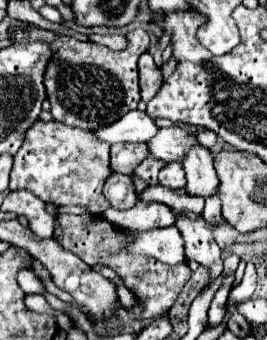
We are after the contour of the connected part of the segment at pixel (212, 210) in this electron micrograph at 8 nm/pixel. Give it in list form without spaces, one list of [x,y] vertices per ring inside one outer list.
[[[216,191],[210,199],[206,199],[206,207],[204,207],[202,217],[204,217],[206,223],[210,223],[210,225],[218,225],[218,223],[222,221],[222,213],[220,213],[220,195],[218,195],[218,191]]]

